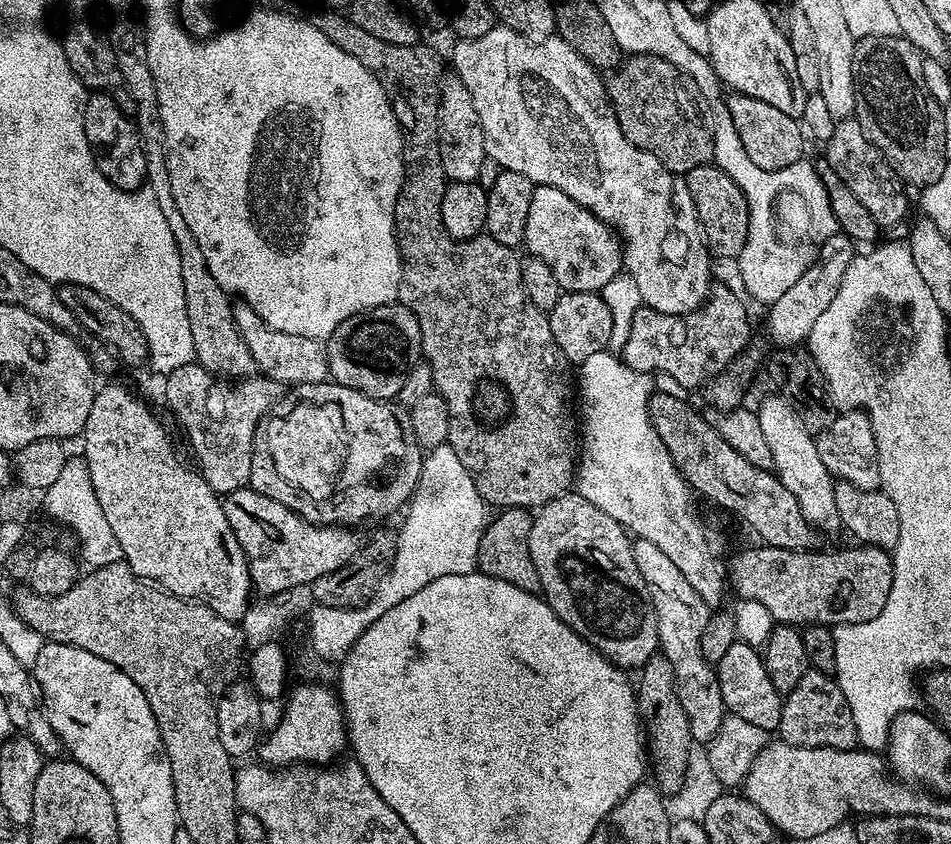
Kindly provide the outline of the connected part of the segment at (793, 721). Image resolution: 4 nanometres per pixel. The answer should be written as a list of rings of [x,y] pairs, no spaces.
[[[809,670],[784,696],[782,722],[778,729],[781,741],[790,746],[803,748],[856,748],[857,735],[850,706],[837,686],[835,679],[827,672]]]

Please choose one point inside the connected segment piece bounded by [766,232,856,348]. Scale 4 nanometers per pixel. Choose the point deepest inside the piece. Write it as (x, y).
(791, 318)

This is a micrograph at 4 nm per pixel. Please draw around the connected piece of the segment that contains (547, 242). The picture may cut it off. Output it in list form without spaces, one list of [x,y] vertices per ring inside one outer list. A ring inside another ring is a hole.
[[[538,184],[533,187],[530,198],[530,214],[526,217],[526,234],[523,247],[527,251],[546,262],[550,270],[554,270],[554,278],[558,278],[561,289],[566,292],[600,292],[608,282],[622,272],[622,245],[620,237],[598,217],[590,214],[570,194],[562,194],[554,186]]]

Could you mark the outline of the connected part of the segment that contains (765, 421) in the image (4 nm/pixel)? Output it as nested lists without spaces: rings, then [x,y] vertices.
[[[783,394],[768,396],[755,409],[756,417],[762,424],[763,437],[770,446],[772,468],[775,476],[798,498],[798,506],[809,524],[820,528],[841,527],[840,515],[834,506],[834,477],[822,466],[822,458],[818,454],[817,437],[806,430],[806,422],[798,418],[798,410]]]

